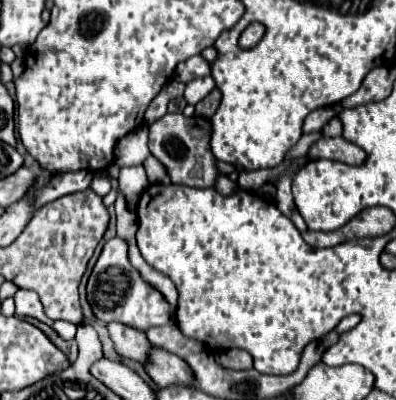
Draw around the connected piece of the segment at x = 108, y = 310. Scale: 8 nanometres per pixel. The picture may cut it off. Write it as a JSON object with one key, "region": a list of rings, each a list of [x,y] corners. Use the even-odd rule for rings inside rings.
{"region":[[[111,238],[109,242],[105,242],[103,252],[91,272],[91,282],[87,286],[87,300],[93,308],[93,314],[105,324],[121,322],[125,326],[147,332],[147,328],[175,322],[173,308],[163,298],[163,294],[153,286],[149,286],[131,266],[127,258],[127,242],[121,238]]]}

